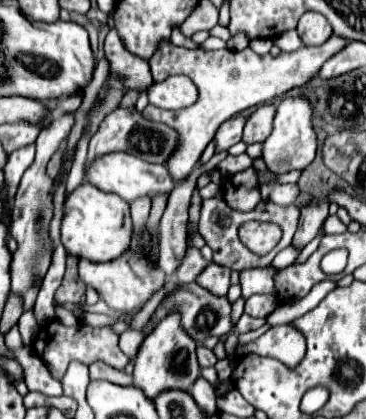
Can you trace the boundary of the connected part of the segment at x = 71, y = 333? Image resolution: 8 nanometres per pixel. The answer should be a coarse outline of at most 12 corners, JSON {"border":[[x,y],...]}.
{"border":[[108,327],[40,329],[34,351],[60,379],[74,359],[124,369],[128,357]]}

